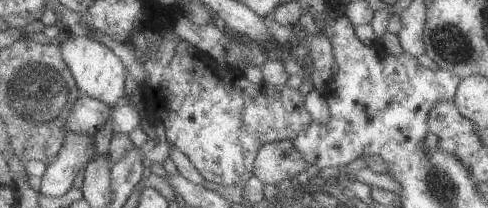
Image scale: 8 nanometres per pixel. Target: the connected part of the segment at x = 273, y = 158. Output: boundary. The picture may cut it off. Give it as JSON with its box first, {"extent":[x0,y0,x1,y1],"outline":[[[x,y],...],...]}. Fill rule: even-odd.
{"extent":[255,140,309,184],"outline":[[[292,140],[269,143],[260,150],[255,161],[255,176],[265,184],[280,184],[283,180],[294,182],[296,176],[306,171],[309,163]]]}

